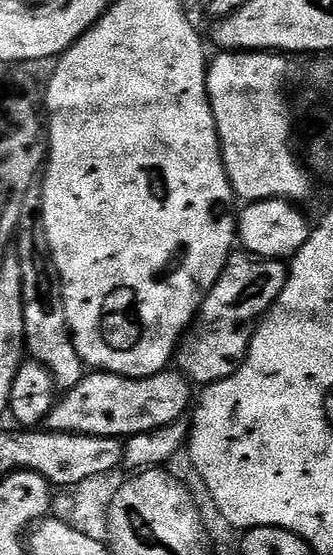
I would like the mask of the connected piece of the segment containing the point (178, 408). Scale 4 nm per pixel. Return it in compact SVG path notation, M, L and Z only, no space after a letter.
M93 370L85 374L73 389L66 391L62 400L60 397L54 403L44 427L50 432L74 432L80 436L128 438L182 419L190 411L194 399L192 390L190 381L177 370L136 378Z

